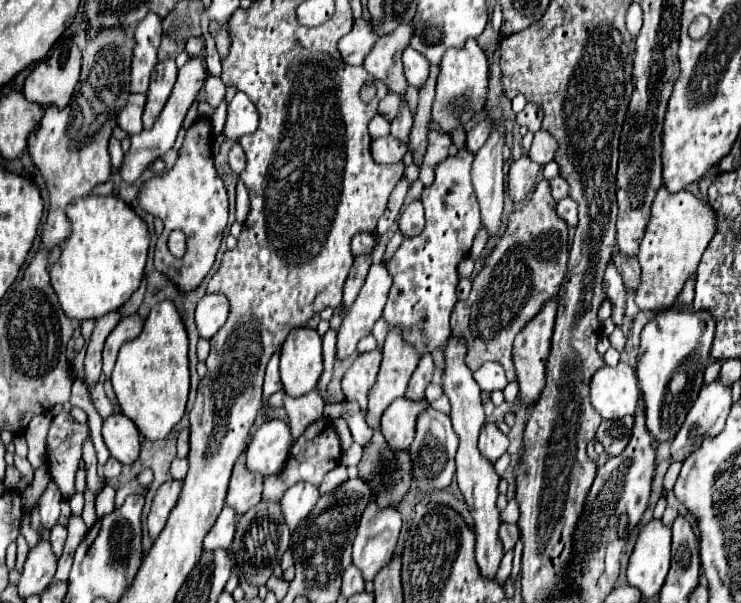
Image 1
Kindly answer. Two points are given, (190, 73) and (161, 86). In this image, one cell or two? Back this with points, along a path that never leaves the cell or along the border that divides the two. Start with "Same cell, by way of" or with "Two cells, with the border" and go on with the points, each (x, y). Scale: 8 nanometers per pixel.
Two cells, with the border (143, 130), (152, 129), (156, 119), (162, 113), (162, 109), (166, 106), (172, 89), (176, 84), (178, 69)

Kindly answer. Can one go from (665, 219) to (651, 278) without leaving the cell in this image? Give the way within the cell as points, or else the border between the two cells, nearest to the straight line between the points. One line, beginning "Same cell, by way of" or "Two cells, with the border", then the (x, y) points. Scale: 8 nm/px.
Same cell, by way of (659, 261)

